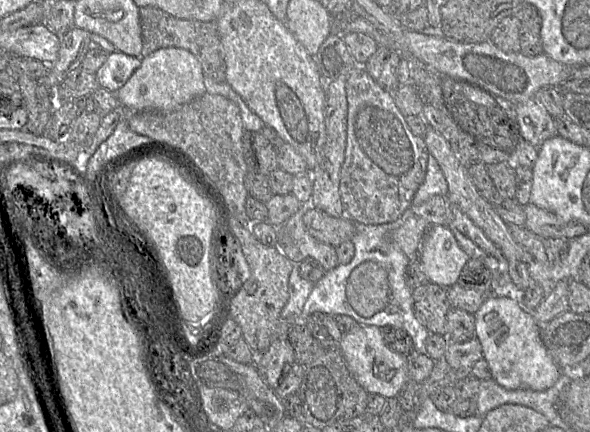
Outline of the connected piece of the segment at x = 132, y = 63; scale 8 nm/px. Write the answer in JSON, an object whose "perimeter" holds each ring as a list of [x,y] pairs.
{"perimeter":[[[120,51],[109,53],[106,62],[95,73],[100,87],[116,93],[141,65],[141,58]]]}

